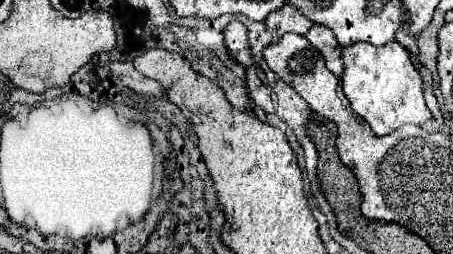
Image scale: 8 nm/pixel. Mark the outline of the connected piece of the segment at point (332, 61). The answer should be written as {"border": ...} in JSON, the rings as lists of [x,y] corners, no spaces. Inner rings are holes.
{"border":[[[314,24],[314,28],[308,30],[306,38],[324,54],[328,70],[334,72],[336,76],[340,76],[340,72],[344,72],[344,62],[340,60],[340,48],[342,46],[336,44],[336,36],[332,36],[332,30],[324,28],[320,24]]]}

